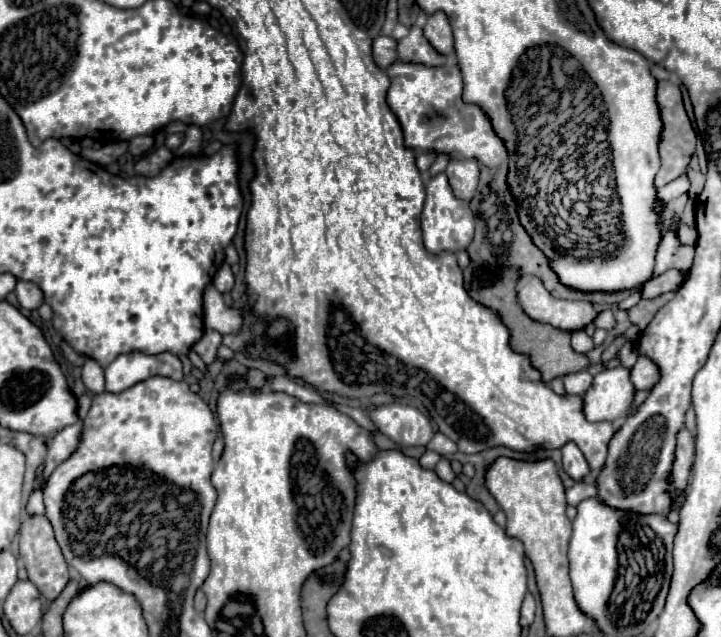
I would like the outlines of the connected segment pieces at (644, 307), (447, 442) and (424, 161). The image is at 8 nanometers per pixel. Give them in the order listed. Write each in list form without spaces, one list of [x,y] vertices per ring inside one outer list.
[[[665,293],[665,295],[659,295],[655,299],[649,299],[649,301],[639,301],[635,307],[629,309],[629,321],[633,325],[637,325],[639,329],[645,329],[649,325],[649,321],[653,319],[653,315],[667,303],[673,299],[675,293]]]
[[[440,433],[440,435],[436,435],[432,439],[432,450],[440,455],[449,455],[456,453],[458,451],[458,447],[455,442]]]
[[[417,153],[415,155],[415,163],[417,163],[417,169],[419,169],[419,173],[425,173],[429,167],[431,167],[431,163],[435,161],[435,153]]]

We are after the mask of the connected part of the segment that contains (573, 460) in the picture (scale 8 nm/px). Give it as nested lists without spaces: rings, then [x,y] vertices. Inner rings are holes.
[[[569,441],[567,445],[563,445],[561,451],[563,451],[563,469],[565,469],[575,481],[581,479],[581,477],[585,477],[585,475],[589,473],[589,465],[587,465],[583,453],[579,451],[579,447],[577,447],[573,441]]]

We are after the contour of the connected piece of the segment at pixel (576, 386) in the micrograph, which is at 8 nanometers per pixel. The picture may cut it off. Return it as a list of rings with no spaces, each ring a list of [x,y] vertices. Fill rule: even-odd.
[[[577,371],[577,373],[565,375],[563,381],[565,381],[565,391],[567,391],[569,395],[579,395],[579,397],[581,397],[581,395],[591,387],[593,377],[591,377],[589,371]]]

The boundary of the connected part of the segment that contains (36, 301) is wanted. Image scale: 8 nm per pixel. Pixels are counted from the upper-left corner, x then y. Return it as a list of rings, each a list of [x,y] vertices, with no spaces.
[[[17,281],[15,293],[23,309],[39,309],[43,305],[43,291],[37,285],[31,285],[31,281]]]

